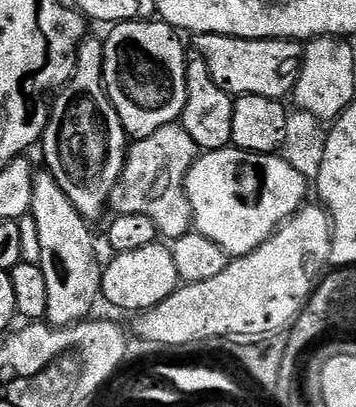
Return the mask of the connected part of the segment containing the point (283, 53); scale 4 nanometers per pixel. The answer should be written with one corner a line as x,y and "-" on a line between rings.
224,34
194,35
194,53
205,60
205,68
209,68
209,76
213,76
213,84
232,96
248,94
249,96
269,96
286,99
294,91
295,82
299,79
299,70
303,66
304,47
290,38
234,38

